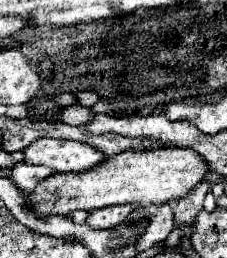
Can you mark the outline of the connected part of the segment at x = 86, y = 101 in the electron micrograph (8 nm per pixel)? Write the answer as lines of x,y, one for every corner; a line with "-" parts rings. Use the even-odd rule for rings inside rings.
74,92
76,97
76,104
83,106
83,107
91,107
96,102
99,101
99,95
95,92

